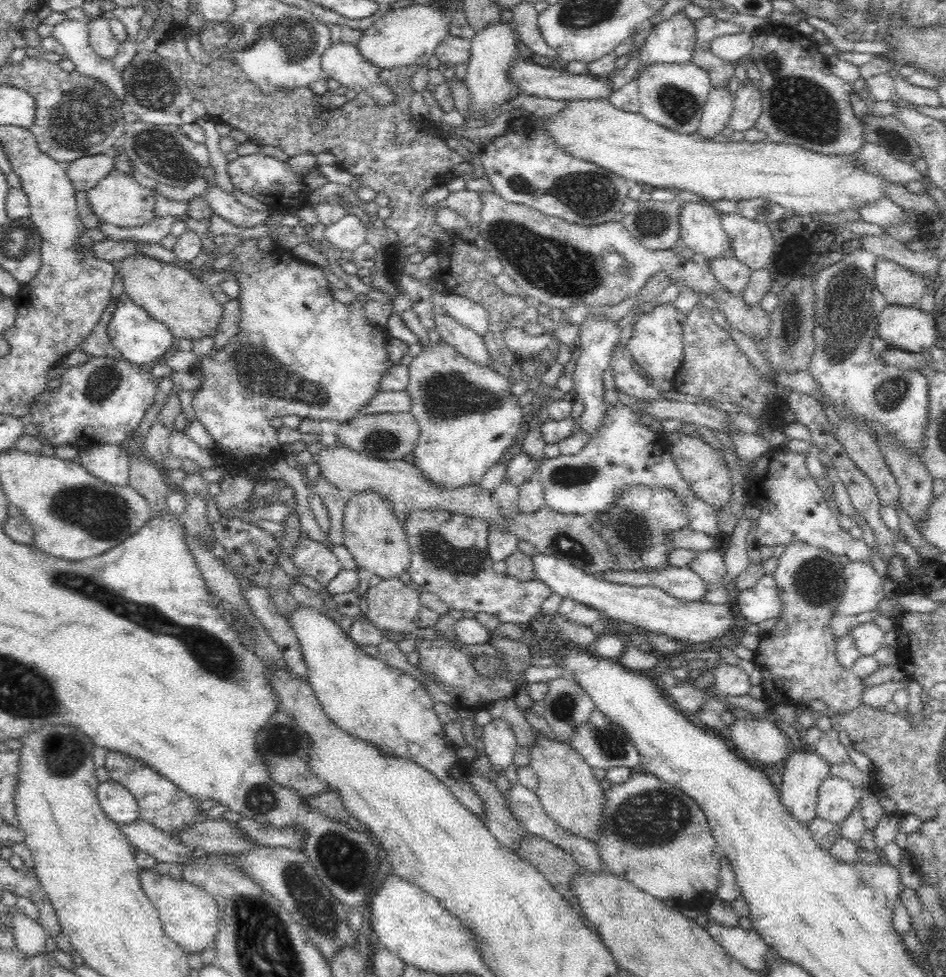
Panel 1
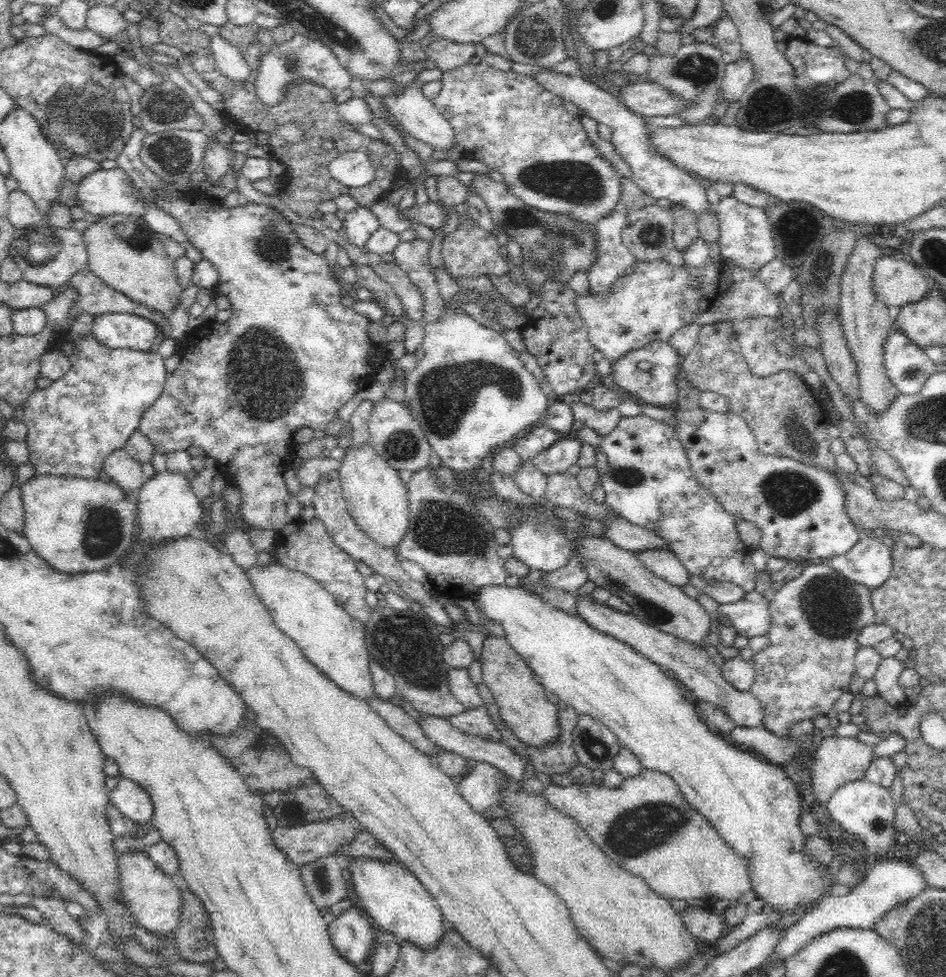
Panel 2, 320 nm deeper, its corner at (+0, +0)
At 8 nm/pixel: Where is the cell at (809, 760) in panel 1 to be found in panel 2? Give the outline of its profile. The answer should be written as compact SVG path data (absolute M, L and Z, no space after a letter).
M826 737L815 754L815 763L811 766L811 782L817 802L826 804L842 785L864 779L875 758L875 744L866 744L857 737Z

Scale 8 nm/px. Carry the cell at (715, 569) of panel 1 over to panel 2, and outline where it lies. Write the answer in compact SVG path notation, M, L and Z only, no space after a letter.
M608 508L604 512L604 531L608 540L612 541L618 548L627 551L638 552L644 548L666 548L668 543L658 535L651 533L648 529L620 516L614 508Z

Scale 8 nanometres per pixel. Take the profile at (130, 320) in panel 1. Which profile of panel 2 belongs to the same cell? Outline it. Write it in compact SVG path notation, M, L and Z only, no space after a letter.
M104 313L93 321L93 335L108 348L151 351L158 336L156 324L136 313Z

